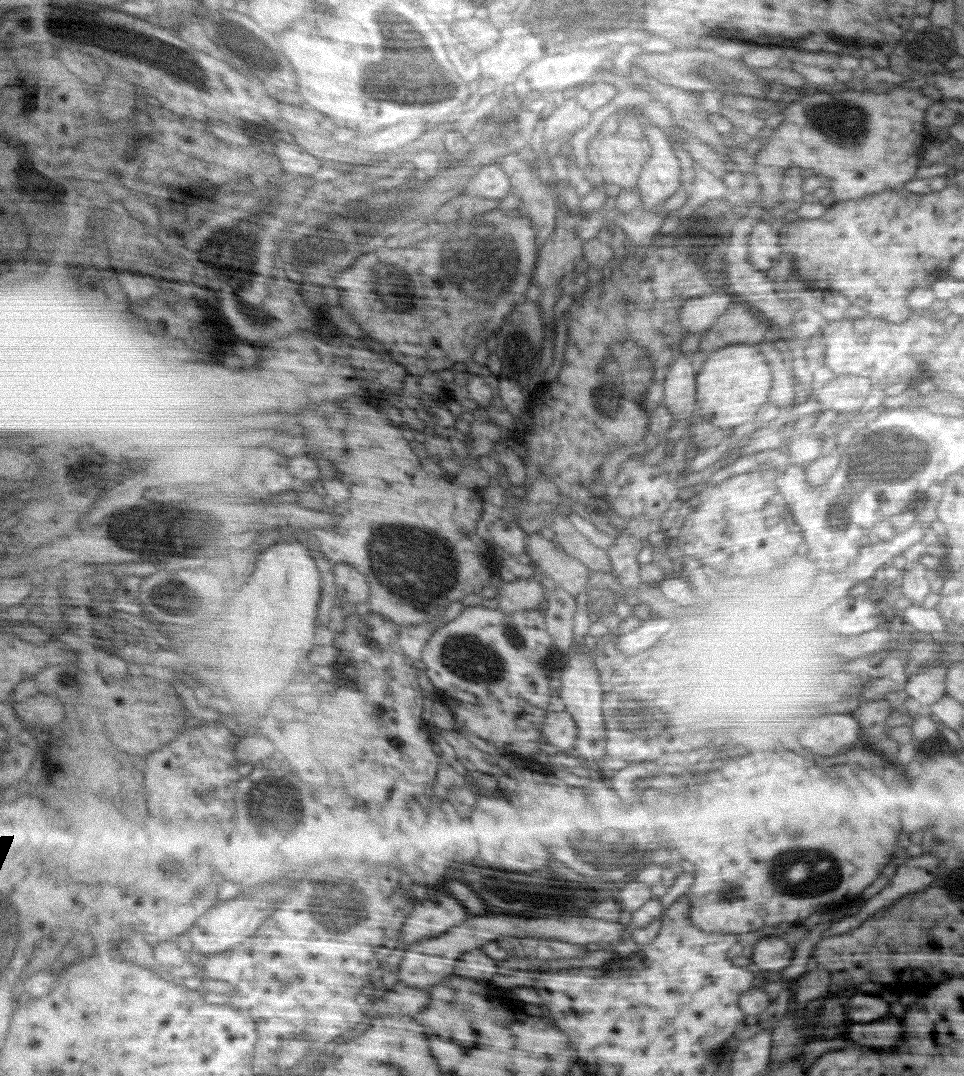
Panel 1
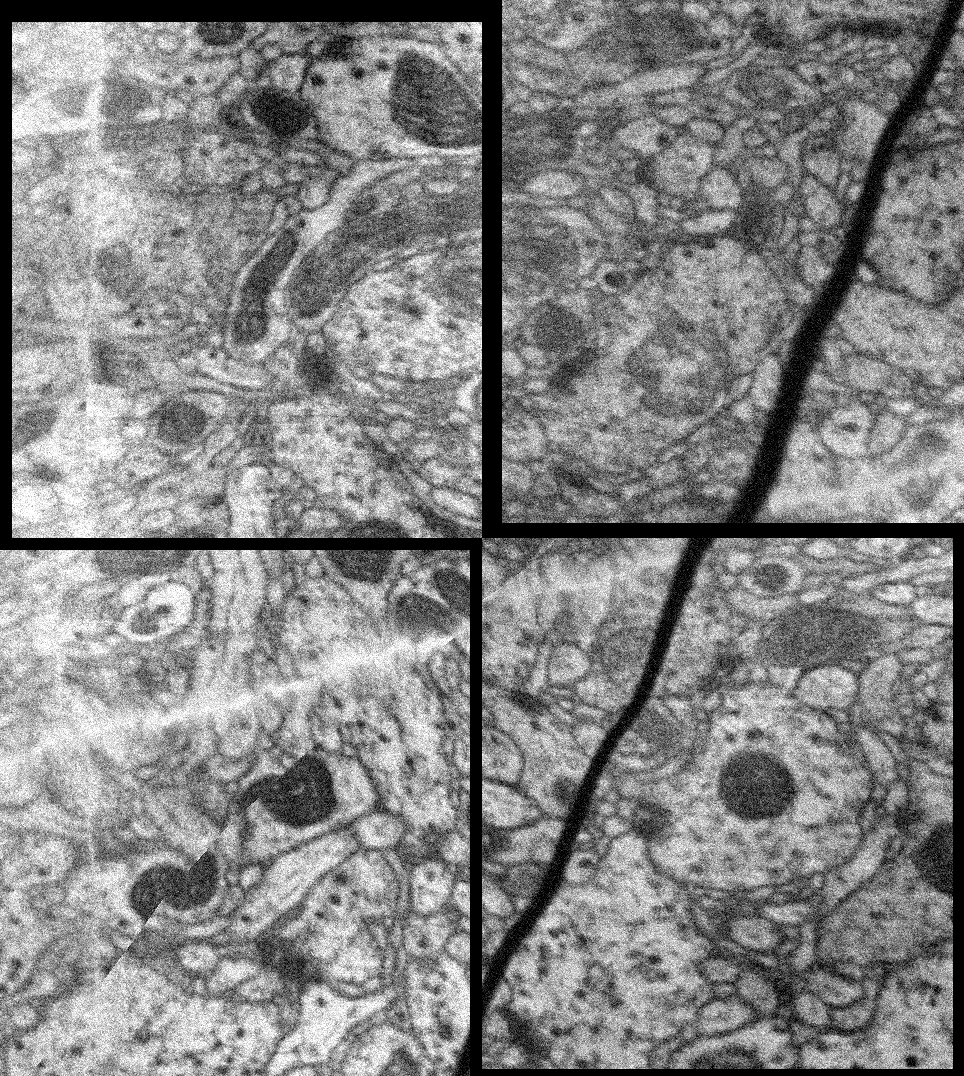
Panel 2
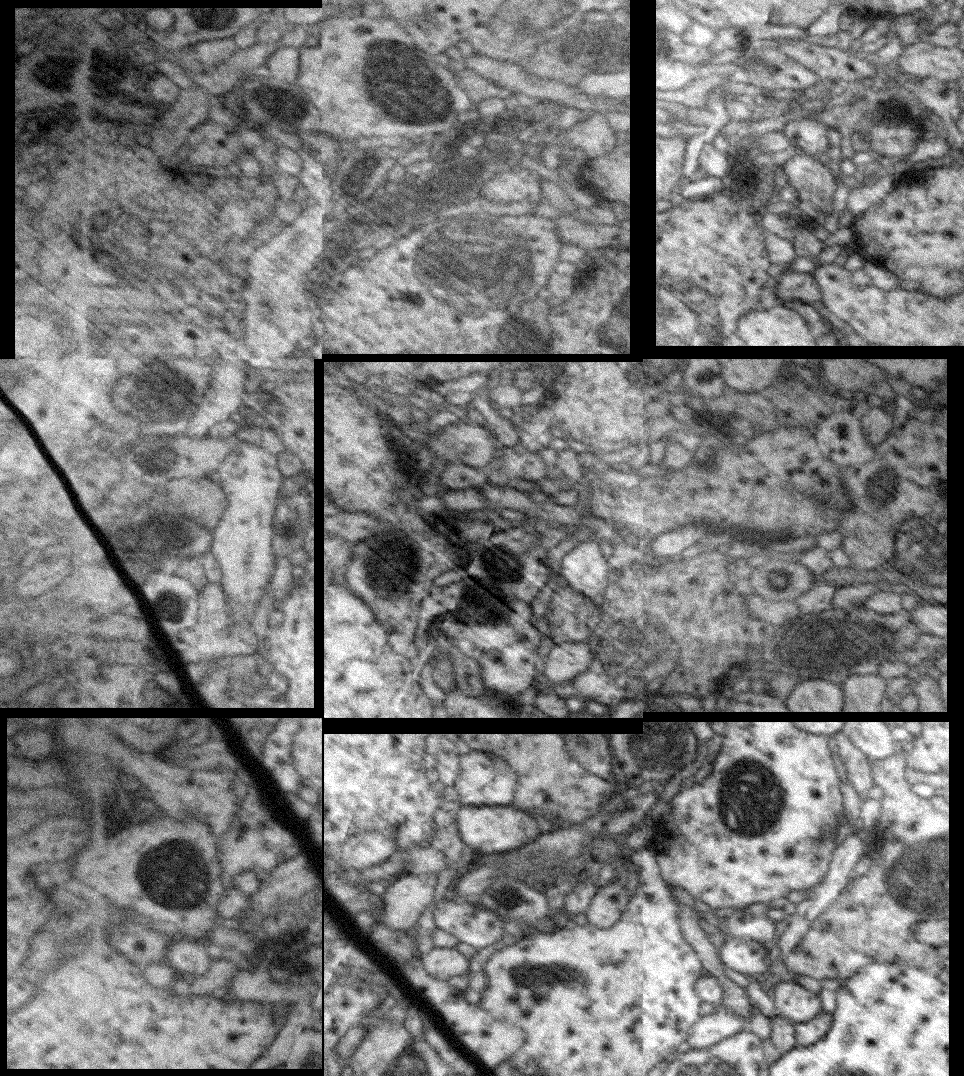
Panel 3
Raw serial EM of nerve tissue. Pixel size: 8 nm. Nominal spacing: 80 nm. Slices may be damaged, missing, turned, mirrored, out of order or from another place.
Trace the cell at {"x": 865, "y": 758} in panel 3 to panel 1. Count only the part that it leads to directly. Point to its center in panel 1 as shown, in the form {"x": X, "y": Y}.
{"x": 915, "y": 815}

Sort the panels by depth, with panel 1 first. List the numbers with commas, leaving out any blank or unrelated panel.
1, 2, 3

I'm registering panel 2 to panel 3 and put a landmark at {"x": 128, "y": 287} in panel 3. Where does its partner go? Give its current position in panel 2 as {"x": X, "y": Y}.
{"x": 130, "y": 314}

